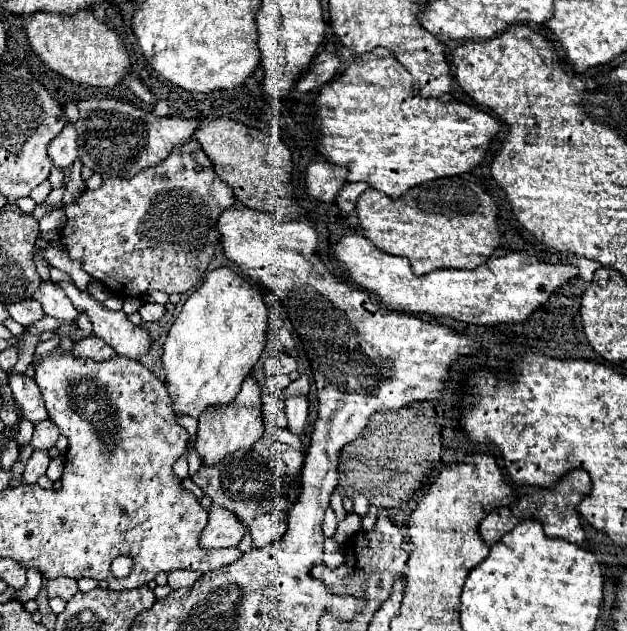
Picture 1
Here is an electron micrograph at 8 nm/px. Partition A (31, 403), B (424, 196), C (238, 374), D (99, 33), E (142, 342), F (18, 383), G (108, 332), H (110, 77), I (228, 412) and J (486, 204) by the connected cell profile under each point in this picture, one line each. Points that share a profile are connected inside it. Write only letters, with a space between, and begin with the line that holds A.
A F
B J
C
D H
E G
I

